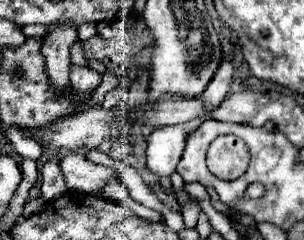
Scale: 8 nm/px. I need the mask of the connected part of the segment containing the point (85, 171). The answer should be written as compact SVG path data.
M66 154L60 162L60 172L66 180L66 188L70 192L92 192L102 190L110 178L118 178L114 168L98 166L84 158L82 154Z

